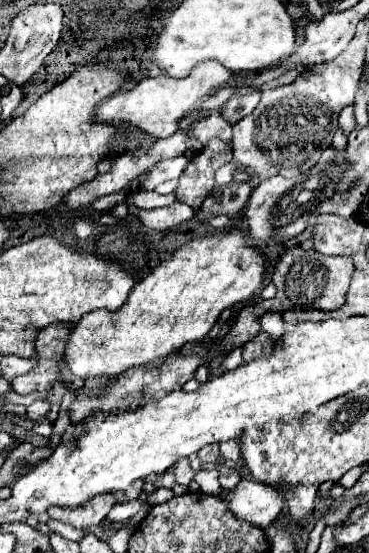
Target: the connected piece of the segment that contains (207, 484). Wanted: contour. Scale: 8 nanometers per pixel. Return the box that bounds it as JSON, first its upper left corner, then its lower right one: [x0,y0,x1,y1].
[195,455,225,495]

